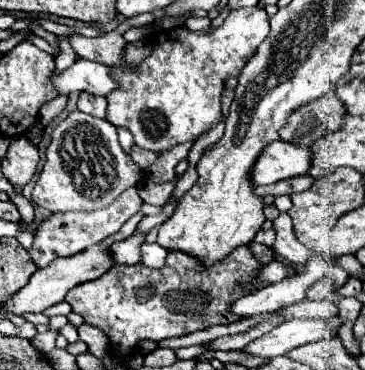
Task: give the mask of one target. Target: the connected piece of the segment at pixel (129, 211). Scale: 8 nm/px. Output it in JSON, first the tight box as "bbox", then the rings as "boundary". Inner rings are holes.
{"bbox":[29,187,143,267],"boundary":[[[131,187],[131,189],[125,189],[121,193],[121,197],[117,197],[117,201],[111,203],[107,209],[87,211],[87,213],[55,213],[55,215],[49,215],[47,219],[43,219],[39,223],[39,227],[33,233],[33,245],[29,249],[29,257],[37,267],[47,267],[57,257],[75,255],[75,253],[91,247],[93,243],[99,243],[105,237],[117,233],[119,227],[129,217],[133,217],[141,205],[143,205],[143,201],[137,195],[137,189]]]}

